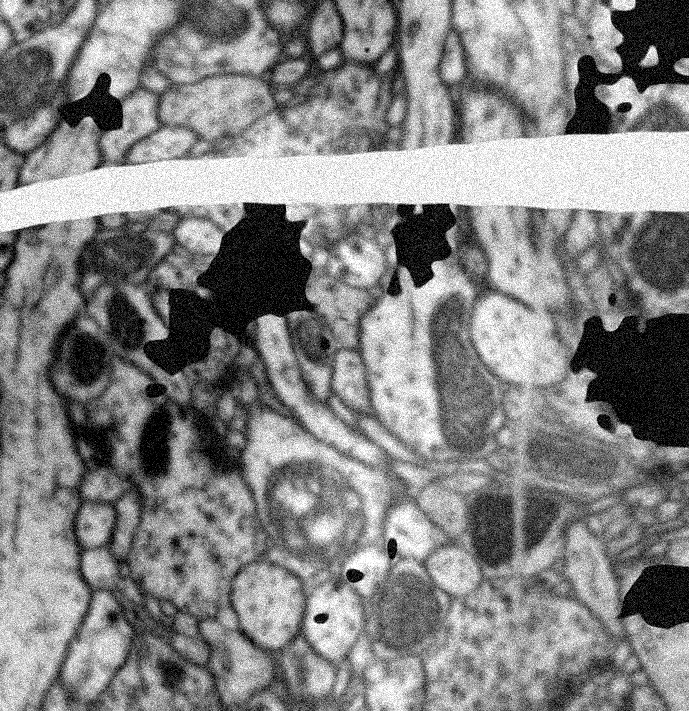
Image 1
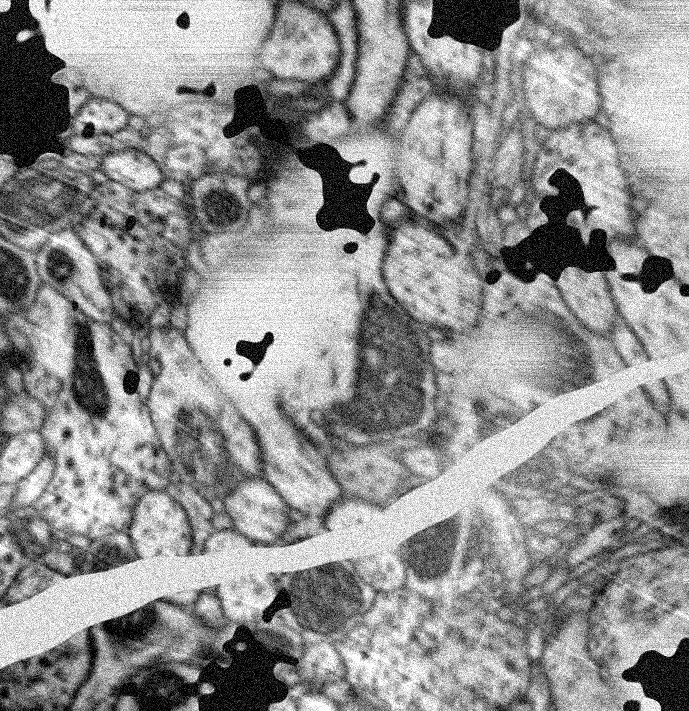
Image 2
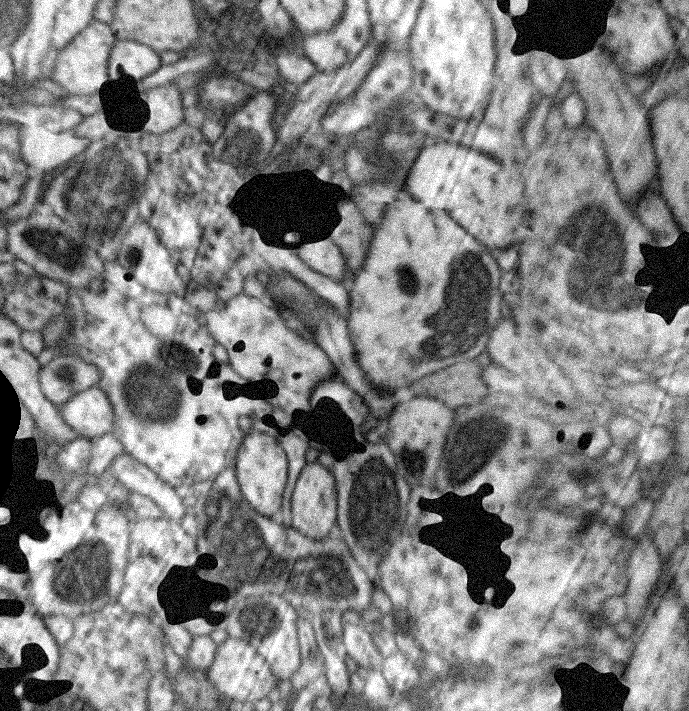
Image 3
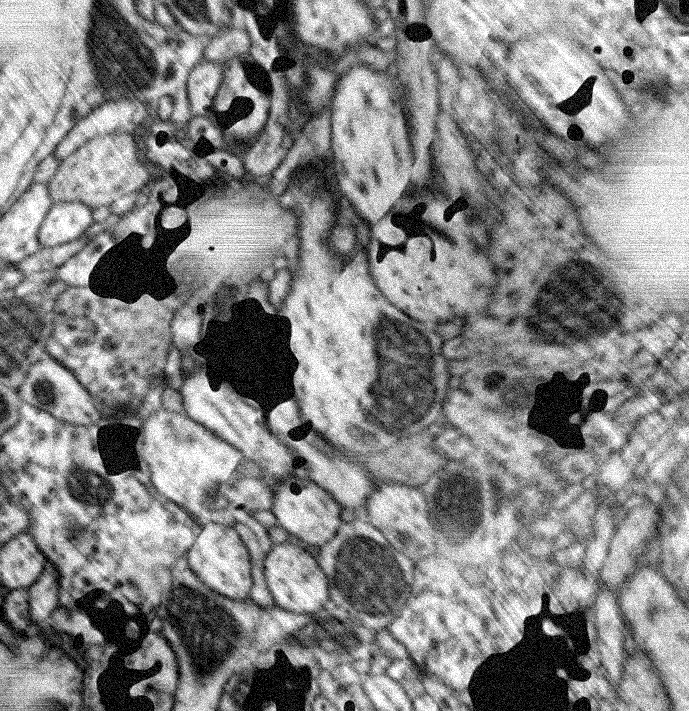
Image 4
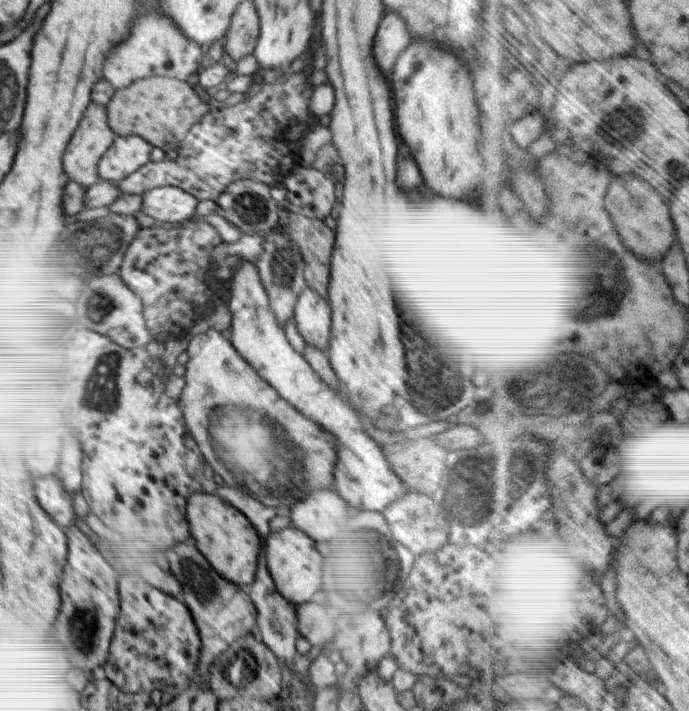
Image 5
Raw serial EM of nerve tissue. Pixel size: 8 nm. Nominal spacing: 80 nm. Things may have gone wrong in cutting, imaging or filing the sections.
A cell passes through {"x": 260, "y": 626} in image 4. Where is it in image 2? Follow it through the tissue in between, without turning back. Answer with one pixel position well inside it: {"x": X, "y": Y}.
{"x": 139, "y": 633}

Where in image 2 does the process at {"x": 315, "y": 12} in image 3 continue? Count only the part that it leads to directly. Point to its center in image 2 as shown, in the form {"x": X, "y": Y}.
{"x": 302, "y": 52}

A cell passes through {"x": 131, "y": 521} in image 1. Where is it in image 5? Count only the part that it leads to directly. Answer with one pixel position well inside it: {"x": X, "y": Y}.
{"x": 70, "y": 473}

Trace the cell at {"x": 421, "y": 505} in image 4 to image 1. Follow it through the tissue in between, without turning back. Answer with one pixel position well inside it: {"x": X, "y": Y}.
{"x": 451, "y": 567}

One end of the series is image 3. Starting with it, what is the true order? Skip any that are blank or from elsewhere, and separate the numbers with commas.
3, 4, 2, 5, 1

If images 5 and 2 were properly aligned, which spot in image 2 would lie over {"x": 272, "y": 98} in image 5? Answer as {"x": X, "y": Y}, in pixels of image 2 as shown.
{"x": 277, "y": 101}

